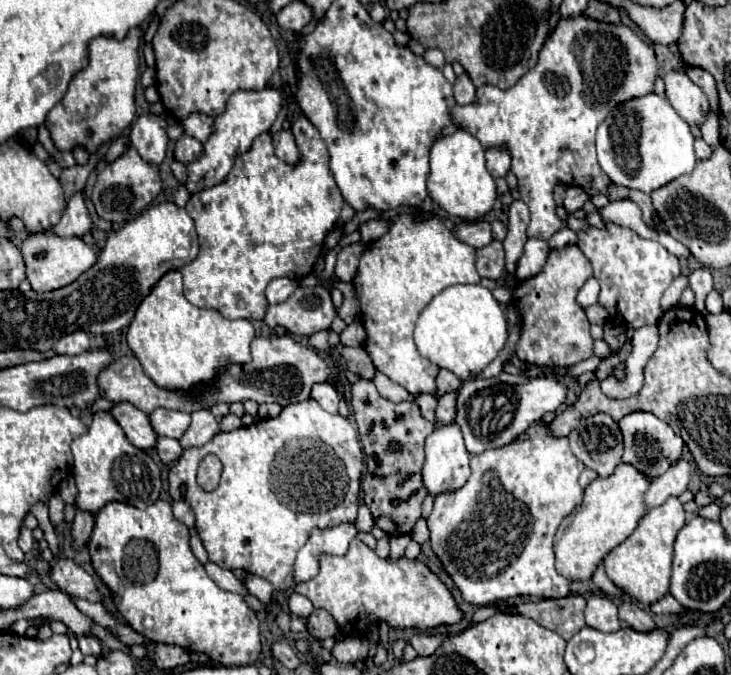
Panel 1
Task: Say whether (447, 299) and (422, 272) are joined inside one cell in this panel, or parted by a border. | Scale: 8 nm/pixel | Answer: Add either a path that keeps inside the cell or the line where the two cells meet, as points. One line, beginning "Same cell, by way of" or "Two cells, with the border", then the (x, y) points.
Two cells, with the border (441, 369), (420, 354), (414, 342), (416, 322), (424, 308), (432, 301), (432, 298), (448, 288), (448, 286), (480, 283)

